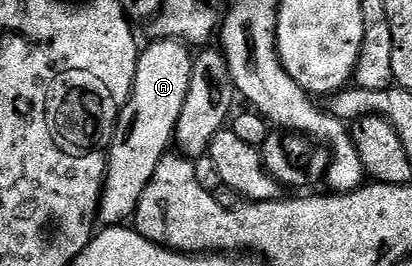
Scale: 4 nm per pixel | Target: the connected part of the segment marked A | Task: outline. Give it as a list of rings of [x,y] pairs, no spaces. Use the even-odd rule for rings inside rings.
[[[166,38],[152,40],[149,43],[148,47],[145,45],[140,51],[132,95],[119,107],[118,117],[115,119],[115,131],[107,150],[108,172],[104,176],[104,188],[100,192],[98,211],[99,221],[105,227],[127,223],[135,215],[138,200],[142,200],[142,192],[146,190],[146,184],[150,184],[150,176],[154,176],[154,168],[158,168],[158,164],[173,145],[176,136],[176,121],[178,116],[182,116],[182,104],[186,104],[186,88],[190,88],[193,51],[183,42],[175,42]]]

